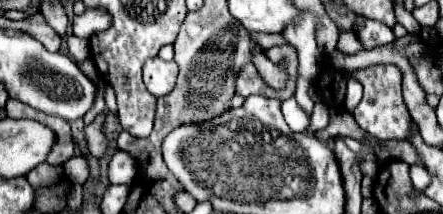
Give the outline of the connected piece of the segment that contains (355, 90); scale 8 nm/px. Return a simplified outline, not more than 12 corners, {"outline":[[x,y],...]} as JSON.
{"outline":[[354,78],[347,84],[345,108],[353,114],[362,95],[362,84]]}

